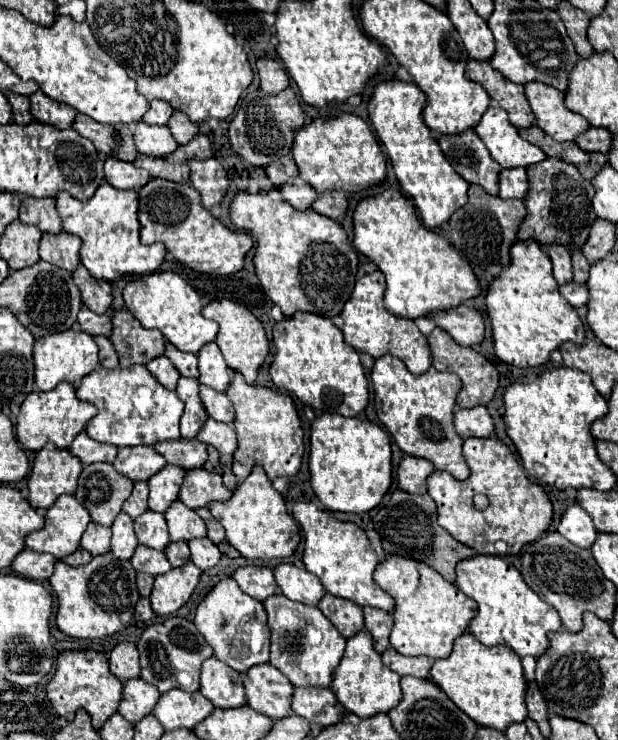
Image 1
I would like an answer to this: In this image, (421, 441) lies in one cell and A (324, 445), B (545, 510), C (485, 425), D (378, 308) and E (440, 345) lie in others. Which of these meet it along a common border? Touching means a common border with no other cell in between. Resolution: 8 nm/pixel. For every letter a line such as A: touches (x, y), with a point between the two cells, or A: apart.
A: touches (386, 431)
B: touches (465, 461)
C: touches (454, 426)
D: touches (404, 363)
E: touches (459, 379)

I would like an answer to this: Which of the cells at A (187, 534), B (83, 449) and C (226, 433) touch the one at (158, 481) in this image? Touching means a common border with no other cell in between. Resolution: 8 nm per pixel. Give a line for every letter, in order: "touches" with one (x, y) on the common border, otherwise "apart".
A: touches (170, 505)
B: apart
C: apart

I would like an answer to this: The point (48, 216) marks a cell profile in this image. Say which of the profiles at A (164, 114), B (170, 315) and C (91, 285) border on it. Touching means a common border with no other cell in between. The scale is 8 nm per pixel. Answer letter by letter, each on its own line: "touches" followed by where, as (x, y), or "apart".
A: apart
B: apart
C: apart

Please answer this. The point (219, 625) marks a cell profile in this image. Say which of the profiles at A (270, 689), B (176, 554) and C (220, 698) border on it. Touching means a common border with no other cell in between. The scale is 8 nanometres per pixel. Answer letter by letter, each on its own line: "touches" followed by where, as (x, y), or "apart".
A: touches (254, 665)
B: apart
C: touches (227, 665)

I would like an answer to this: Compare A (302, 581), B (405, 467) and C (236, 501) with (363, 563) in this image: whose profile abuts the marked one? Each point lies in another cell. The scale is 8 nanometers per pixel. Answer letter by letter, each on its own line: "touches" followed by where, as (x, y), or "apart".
A: touches (317, 579)
B: apart
C: touches (299, 526)

